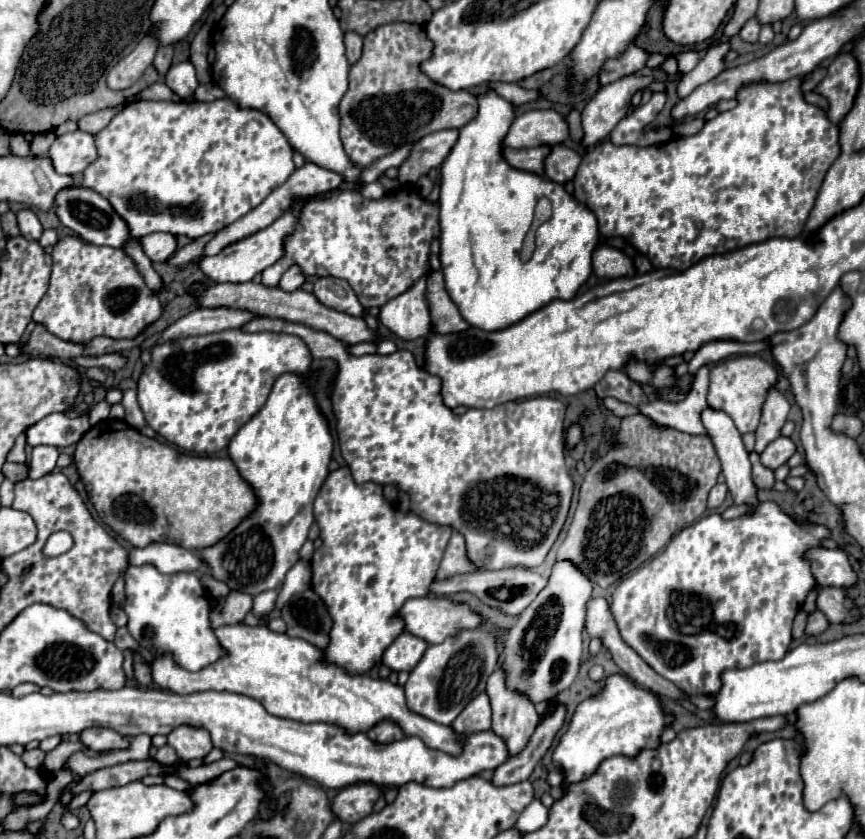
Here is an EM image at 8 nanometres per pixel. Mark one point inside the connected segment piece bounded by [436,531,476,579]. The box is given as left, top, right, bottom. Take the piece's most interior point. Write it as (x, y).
(454, 562)

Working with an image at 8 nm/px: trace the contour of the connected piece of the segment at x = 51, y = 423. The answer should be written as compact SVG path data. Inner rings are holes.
M52 413L42 421L38 421L36 425L32 425L26 437L28 437L28 445L32 447L52 445L62 449L68 445L76 445L88 429L90 429L88 417L72 419L66 413Z

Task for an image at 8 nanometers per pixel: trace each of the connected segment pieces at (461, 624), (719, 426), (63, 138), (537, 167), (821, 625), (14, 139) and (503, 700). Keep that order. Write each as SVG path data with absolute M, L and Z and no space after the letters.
M420 597L420 599L408 599L402 609L398 611L398 615L404 621L404 631L424 639L426 643L442 643L448 635L456 635L456 631L468 629L468 627L478 627L480 623L484 623L484 619L480 615L476 615L468 605L464 603L452 603L446 597Z
M704 409L702 411L702 423L704 427L708 429L708 435L716 447L716 453L722 461L722 473L726 477L726 485L734 497L734 503L740 505L740 503L748 503L752 507L758 505L758 499L756 499L756 485L752 481L752 465L750 465L750 459L748 459L748 453L744 449L744 443L742 443L742 437L736 429L736 425L732 423L732 419L728 415L724 415L724 411L714 411L714 409Z
M84 131L60 135L52 143L48 157L62 175L80 175L98 157L94 135Z
M548 145L544 147L534 147L534 149L512 149L512 147L504 147L504 157L506 161L522 171L530 171L536 175L544 175L544 161L550 155Z
M814 611L814 613L810 613L810 617L808 617L808 625L806 625L806 635L810 635L810 637L816 637L816 635L820 635L820 633L824 633L826 629L828 629L828 619L826 619L826 615L822 613L822 611Z
M12 133L10 135L10 153L20 155L20 157L30 155L30 145L28 145L28 141L22 133Z
M496 669L486 683L486 693L492 703L492 731L504 739L508 755L518 755L530 741L540 717L534 705L520 693L508 691L504 671Z

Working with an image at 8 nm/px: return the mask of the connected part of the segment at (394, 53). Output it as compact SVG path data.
M386 23L376 27L364 37L364 49L362 57L356 61L356 65L350 67L350 89L340 101L340 137L344 143L344 149L348 151L348 157L358 167L368 167L376 159L400 149L402 145L414 143L434 131L440 129L460 129L468 121L476 117L476 97L468 89L450 91L444 85L434 83L428 75L420 71L420 63L432 57L432 41L426 35L424 25L418 23Z

